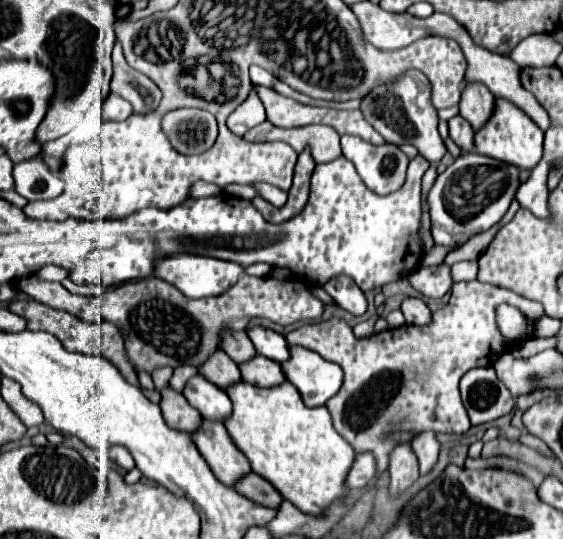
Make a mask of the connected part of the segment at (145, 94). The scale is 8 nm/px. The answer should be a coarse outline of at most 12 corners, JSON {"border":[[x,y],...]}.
{"border":[[121,42],[113,48],[111,88],[131,102],[133,114],[149,114],[161,90],[133,70]]}

